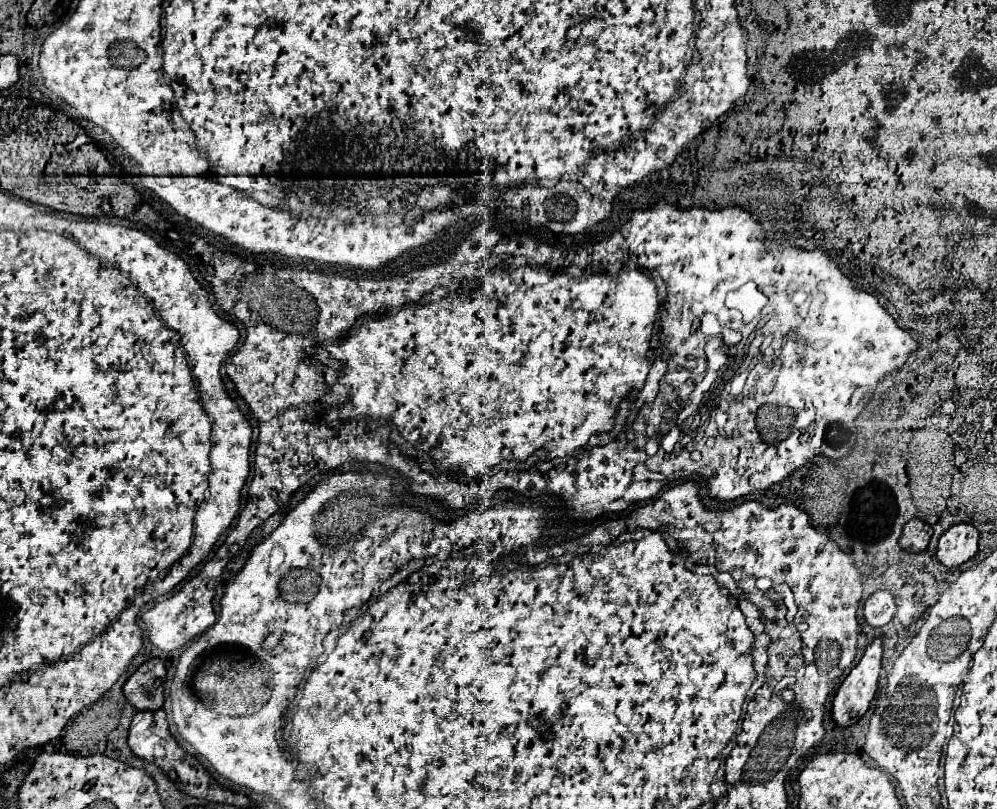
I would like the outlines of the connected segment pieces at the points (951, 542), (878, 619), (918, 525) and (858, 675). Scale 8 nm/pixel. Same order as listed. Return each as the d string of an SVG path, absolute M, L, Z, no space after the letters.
M959 523L949 527L937 547L937 559L945 567L959 567L977 555L979 545L979 531L973 525Z
M877 591L865 601L863 615L865 615L867 625L871 625L871 627L887 625L891 621L893 613L895 613L895 599L889 591Z
M913 519L903 527L899 545L909 553L921 553L927 549L931 535L933 535L933 529L929 523L925 523L921 519Z
M875 639L867 647L863 659L851 669L847 679L841 683L831 707L831 719L839 727L855 725L861 715L869 709L869 703L877 691L881 653L881 641Z

